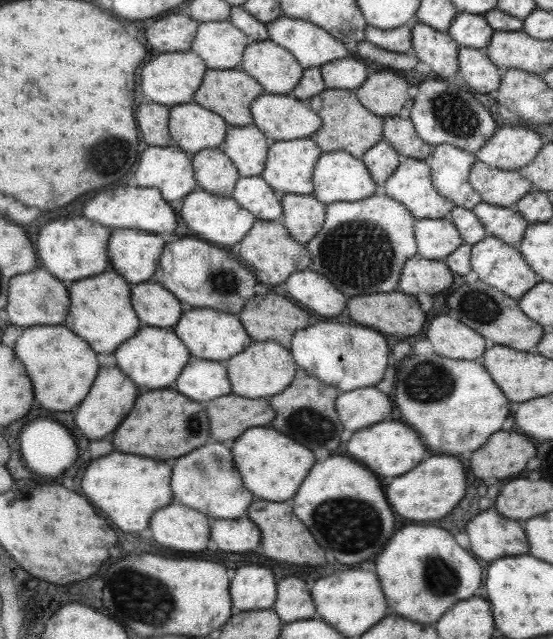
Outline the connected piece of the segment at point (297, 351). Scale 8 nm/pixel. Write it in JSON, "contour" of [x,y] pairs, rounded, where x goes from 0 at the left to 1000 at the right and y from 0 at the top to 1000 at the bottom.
{"contour":[[[577,502],[530,520],[523,552],[555,587],[566,587],[580,599],[591,599],[617,612],[635,612],[689,596],[700,571],[703,543],[696,537],[696,527],[678,515]]]}

